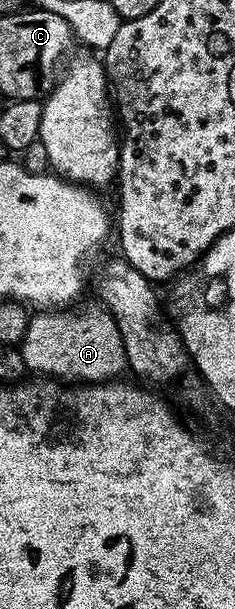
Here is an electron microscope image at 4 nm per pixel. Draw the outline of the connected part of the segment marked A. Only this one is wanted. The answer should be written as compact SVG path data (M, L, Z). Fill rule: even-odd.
M100 308L80 310L77 314L68 313L72 312L36 312L29 317L24 338L18 347L28 371L65 384L91 384L119 379L123 375L120 373L128 370L128 357L122 344L120 329L112 315Z

